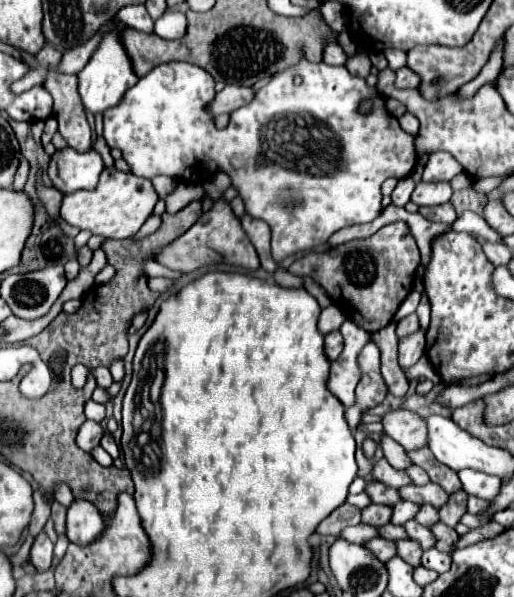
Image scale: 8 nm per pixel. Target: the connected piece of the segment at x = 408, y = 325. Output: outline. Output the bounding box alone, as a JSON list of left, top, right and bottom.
[397,314,419,338]

